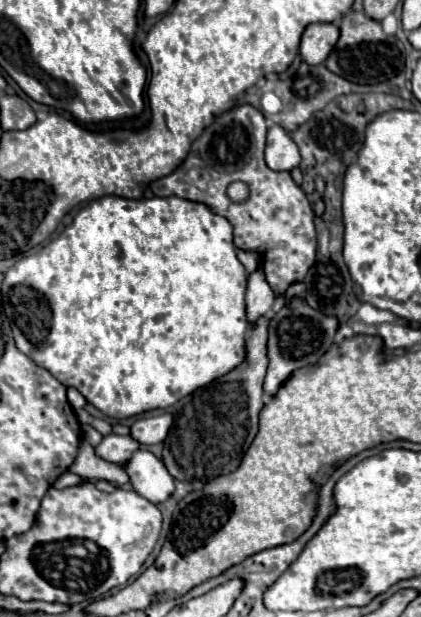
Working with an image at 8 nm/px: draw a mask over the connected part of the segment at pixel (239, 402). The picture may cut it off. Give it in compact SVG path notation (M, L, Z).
M264 316L257 320L247 339L245 361L241 365L171 407L175 421L169 429L169 437L165 439L161 461L175 479L205 483L219 475L231 473L241 465L241 457L257 435L259 411L265 405L263 379L269 361L268 326L269 320Z

